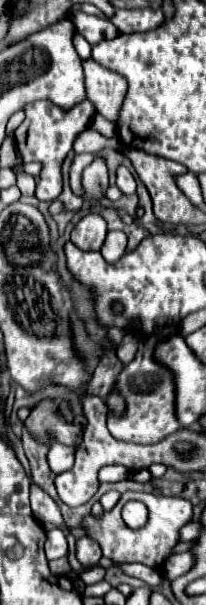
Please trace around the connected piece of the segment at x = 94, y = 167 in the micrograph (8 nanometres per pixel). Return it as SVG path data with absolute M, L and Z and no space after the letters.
M95 158L95 160L83 170L85 200L101 200L107 188L109 188L107 166L105 166L105 162L103 162L101 158Z

